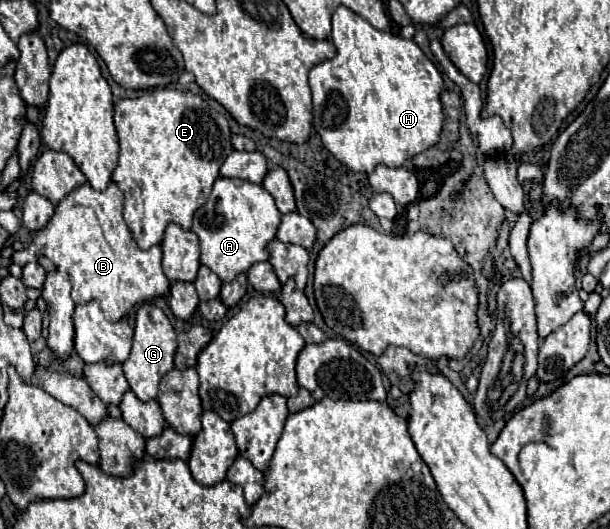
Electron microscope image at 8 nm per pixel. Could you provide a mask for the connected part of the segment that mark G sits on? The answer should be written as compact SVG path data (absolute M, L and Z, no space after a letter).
M152 303L140 305L136 311L136 327L134 327L134 343L130 357L124 361L124 375L132 387L132 393L140 401L152 401L158 397L160 379L174 367L176 355L176 331L162 309Z

